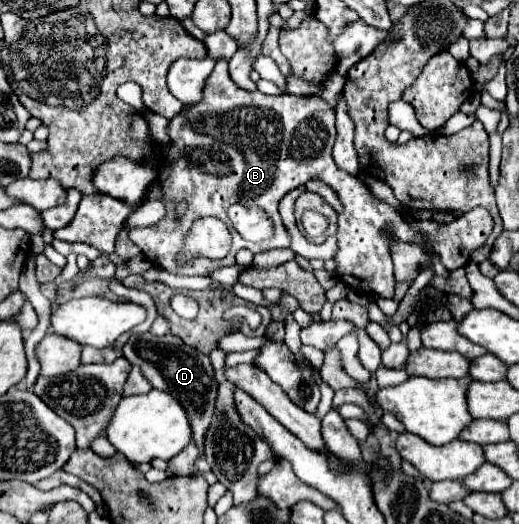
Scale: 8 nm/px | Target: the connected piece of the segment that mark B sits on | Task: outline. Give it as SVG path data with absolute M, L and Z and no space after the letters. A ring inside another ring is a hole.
M218 62L208 76L200 104L184 106L182 112L170 120L170 138L170 176L146 194L146 198L160 198L166 204L168 214L158 226L134 228L132 242L140 246L142 254L150 262L174 274L206 276L216 268L236 264L234 254L242 248L248 248L254 254L274 248L290 248L290 232L282 224L278 202L294 186L306 184L314 176L332 186L344 204L344 212L338 216L338 250L334 254L336 274L350 288L364 294L380 298L394 296L394 268L390 254L392 240L420 244L422 248L432 250L440 262L448 262L450 268L456 268L466 266L470 254L480 248L492 232L494 222L486 208L474 208L448 224L420 218L408 220L402 212L378 200L360 176L338 170L332 158L336 142L336 112L326 100L318 96L266 96L262 92L246 92L234 86L224 62ZM180 200L188 200L188 212L180 222L174 222L174 208ZM234 202L264 208L274 220L276 236L260 244L240 238L228 220L228 208ZM204 216L214 216L228 226L232 234L232 248L226 258L210 260L196 256L186 266L180 266L178 254L182 254L186 234L192 224ZM384 230L392 236L382 236Z

